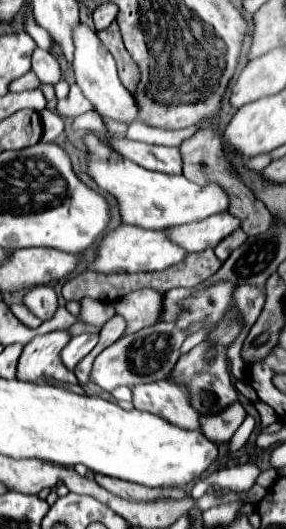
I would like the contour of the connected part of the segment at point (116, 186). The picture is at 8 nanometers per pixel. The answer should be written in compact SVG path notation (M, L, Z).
M92 132L84 134L82 140L90 152L88 176L98 184L98 188L106 190L116 198L122 224L132 224L150 230L164 230L168 226L188 224L218 212L226 212L228 208L228 196L216 184L208 184L200 188L194 182L188 182L184 176L170 176L170 174L160 174L140 168L132 160L120 156L116 150L112 150Z

